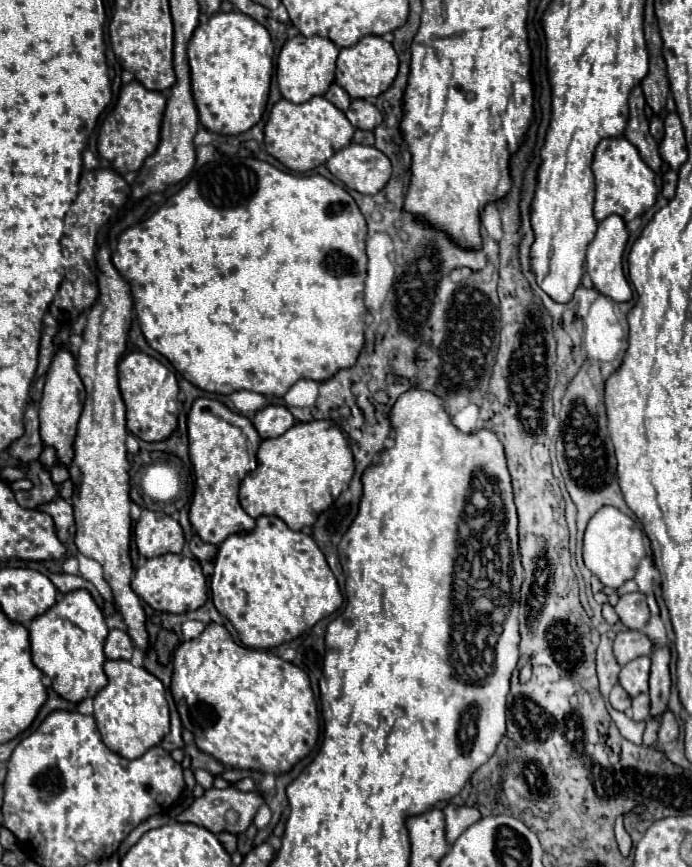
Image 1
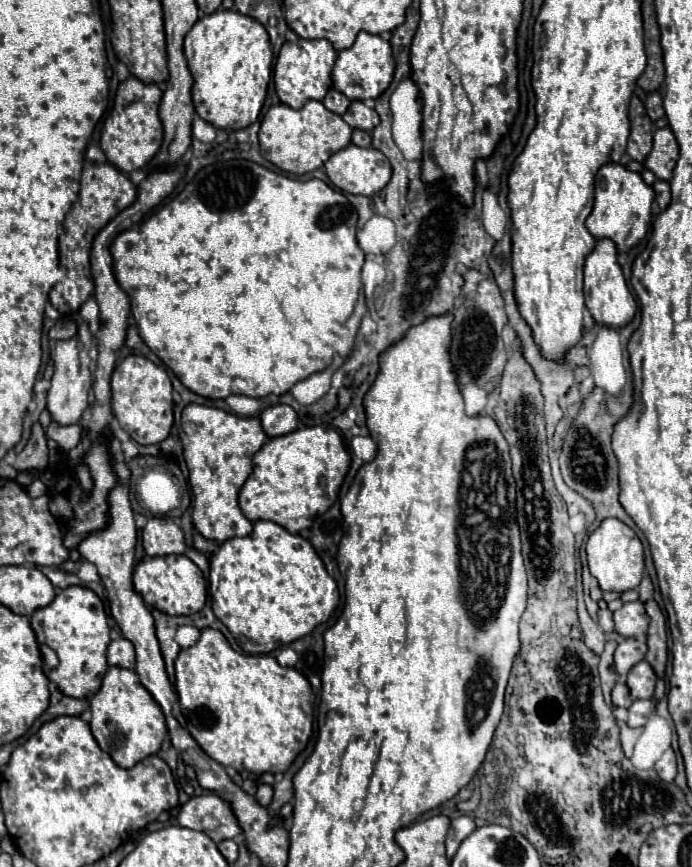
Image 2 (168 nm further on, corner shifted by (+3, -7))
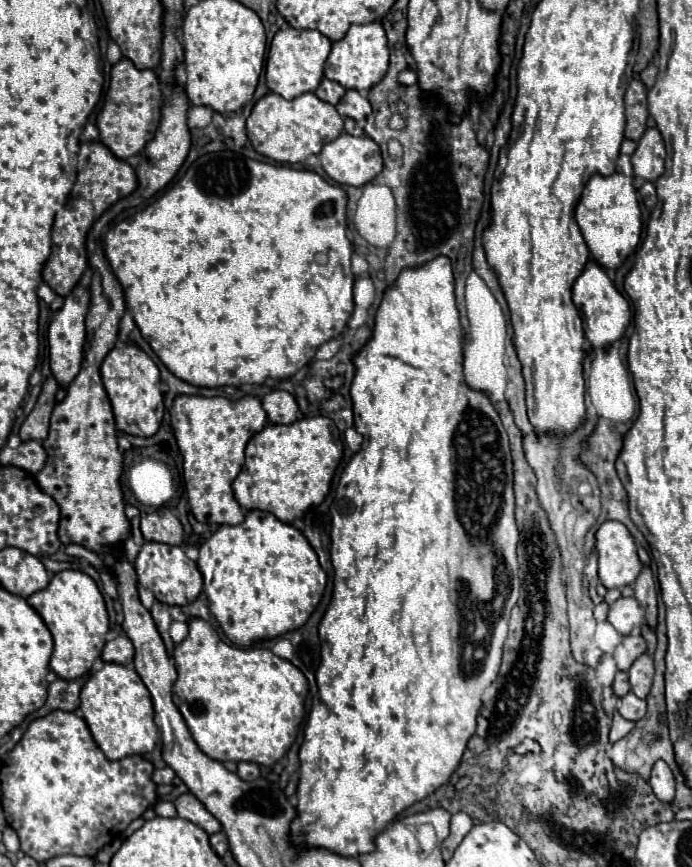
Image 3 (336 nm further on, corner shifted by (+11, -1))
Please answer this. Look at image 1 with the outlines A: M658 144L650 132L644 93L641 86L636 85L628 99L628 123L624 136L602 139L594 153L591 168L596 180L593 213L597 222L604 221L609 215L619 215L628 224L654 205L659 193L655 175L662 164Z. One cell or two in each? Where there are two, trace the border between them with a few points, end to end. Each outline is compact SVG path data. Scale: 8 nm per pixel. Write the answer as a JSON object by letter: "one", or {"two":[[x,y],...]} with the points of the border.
{"A":{"two":[[624,135],[636,149],[640,158],[656,173]]}}

